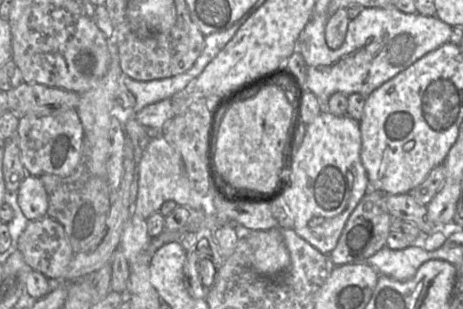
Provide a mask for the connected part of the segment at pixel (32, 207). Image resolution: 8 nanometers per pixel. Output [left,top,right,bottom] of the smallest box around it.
[16,176,48,221]

